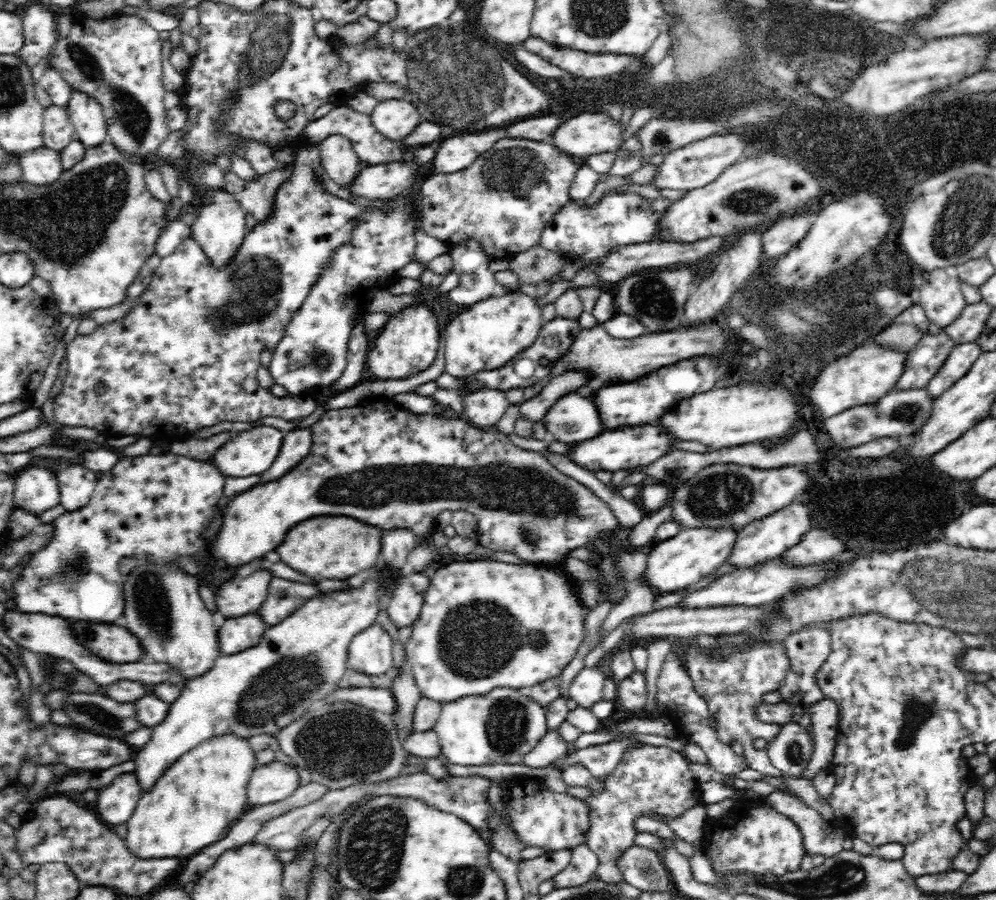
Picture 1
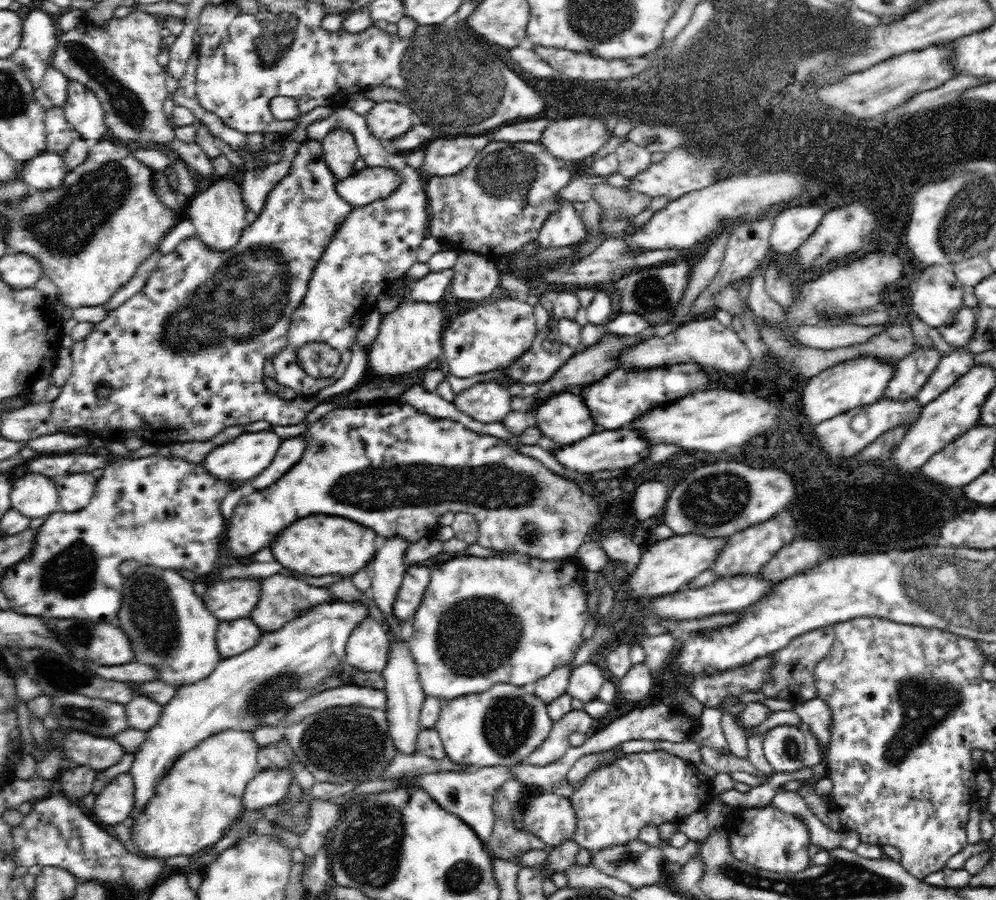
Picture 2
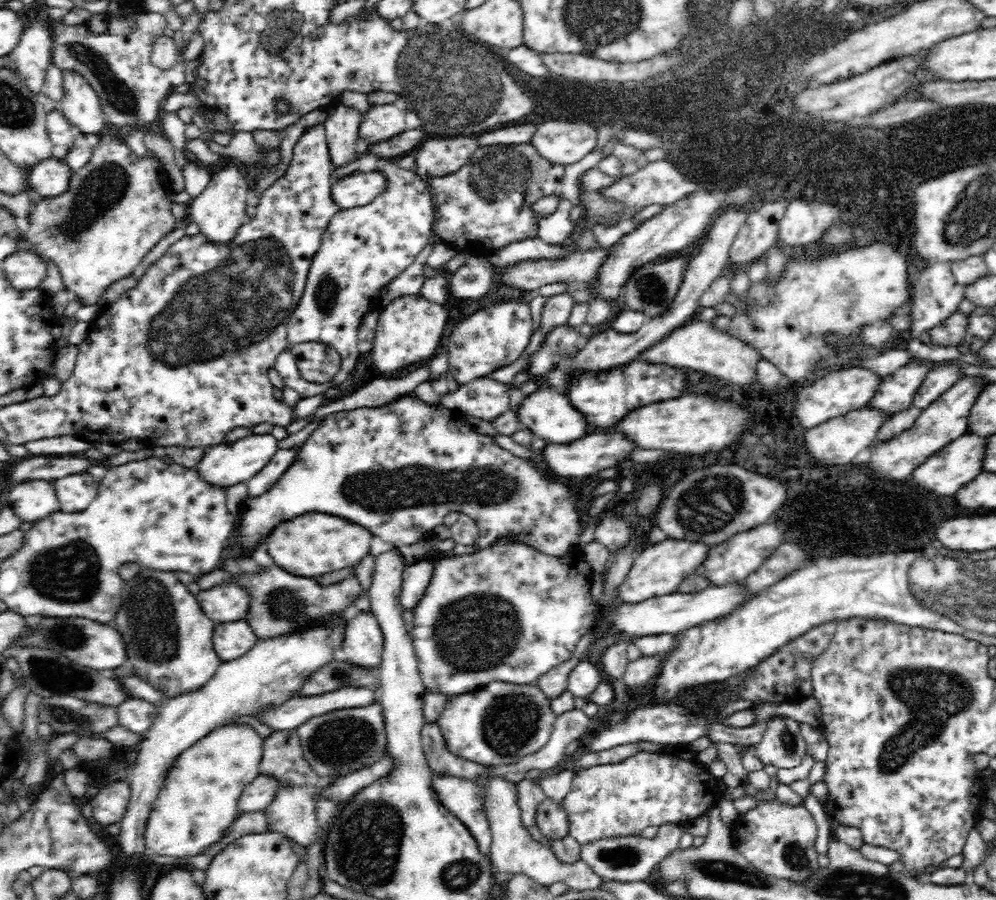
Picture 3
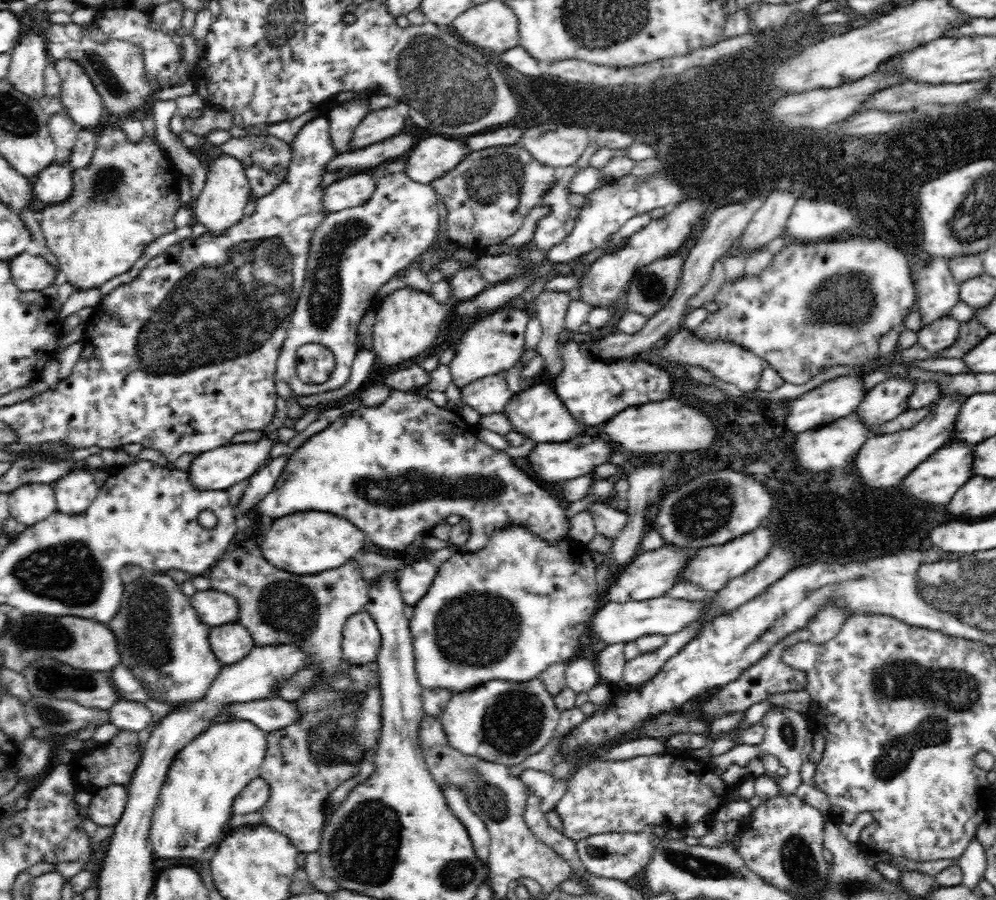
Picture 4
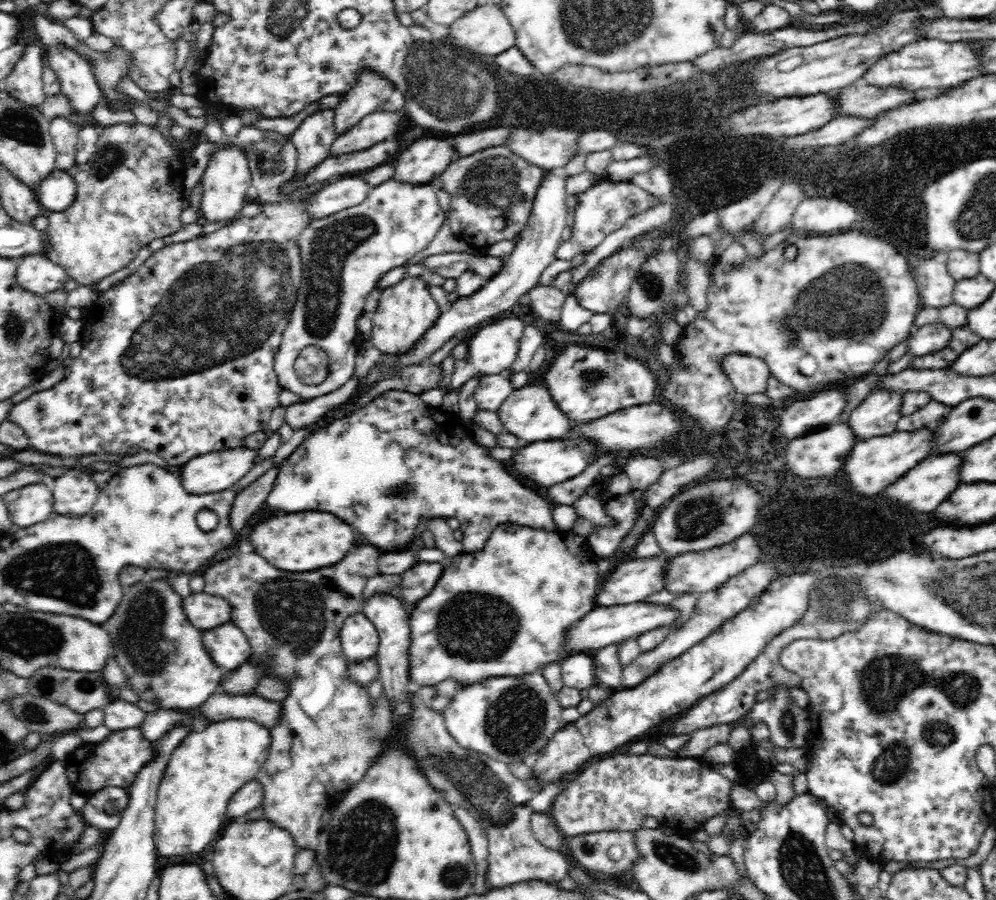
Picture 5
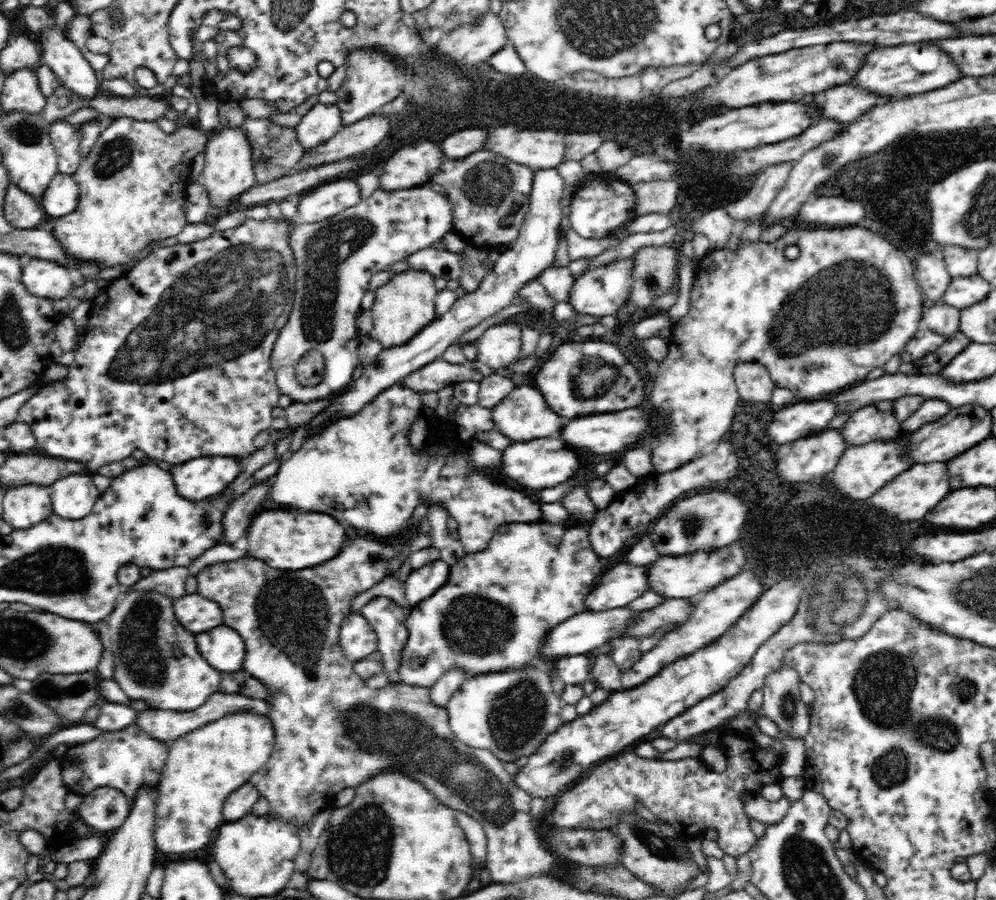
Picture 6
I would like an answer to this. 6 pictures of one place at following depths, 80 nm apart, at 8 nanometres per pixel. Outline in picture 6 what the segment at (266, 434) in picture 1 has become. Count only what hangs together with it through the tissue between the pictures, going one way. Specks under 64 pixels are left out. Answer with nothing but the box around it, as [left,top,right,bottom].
[168,457,242,501]

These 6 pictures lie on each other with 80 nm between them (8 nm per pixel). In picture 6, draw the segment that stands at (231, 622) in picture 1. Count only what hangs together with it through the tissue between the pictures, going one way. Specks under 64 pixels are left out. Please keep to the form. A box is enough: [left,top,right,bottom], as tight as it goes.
[195,624,246,674]

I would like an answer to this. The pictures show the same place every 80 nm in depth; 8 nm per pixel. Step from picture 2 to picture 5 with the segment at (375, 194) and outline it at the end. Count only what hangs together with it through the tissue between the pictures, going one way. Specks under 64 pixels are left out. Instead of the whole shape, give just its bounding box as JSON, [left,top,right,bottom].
[306,176,369,220]

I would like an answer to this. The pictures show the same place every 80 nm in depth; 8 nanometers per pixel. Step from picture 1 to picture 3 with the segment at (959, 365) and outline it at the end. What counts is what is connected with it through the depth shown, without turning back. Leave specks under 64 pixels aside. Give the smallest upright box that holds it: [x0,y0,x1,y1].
[912,363,962,410]

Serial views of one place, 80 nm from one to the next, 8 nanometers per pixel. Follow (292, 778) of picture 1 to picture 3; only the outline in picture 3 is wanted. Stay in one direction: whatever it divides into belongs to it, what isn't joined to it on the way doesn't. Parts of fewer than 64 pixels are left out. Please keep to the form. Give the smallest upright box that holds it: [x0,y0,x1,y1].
[238,775,278,813]

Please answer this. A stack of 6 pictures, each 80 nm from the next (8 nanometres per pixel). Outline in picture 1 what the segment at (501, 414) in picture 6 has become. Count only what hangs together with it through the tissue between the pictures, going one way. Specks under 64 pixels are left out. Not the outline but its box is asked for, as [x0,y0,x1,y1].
[542,394,606,445]

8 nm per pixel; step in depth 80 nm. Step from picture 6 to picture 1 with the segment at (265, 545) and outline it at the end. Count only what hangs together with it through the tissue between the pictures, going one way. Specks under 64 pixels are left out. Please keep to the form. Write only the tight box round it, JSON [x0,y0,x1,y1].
[276,516,384,581]

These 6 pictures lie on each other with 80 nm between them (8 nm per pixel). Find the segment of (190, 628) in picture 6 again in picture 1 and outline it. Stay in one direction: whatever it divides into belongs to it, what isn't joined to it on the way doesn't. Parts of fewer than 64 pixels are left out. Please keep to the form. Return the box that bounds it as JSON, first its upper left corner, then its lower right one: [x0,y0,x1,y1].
[215,569,270,619]

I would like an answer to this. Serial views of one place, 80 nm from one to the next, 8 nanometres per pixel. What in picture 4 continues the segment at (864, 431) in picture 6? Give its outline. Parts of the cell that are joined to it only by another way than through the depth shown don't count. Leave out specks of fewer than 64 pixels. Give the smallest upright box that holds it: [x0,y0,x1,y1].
[852,375,914,436]

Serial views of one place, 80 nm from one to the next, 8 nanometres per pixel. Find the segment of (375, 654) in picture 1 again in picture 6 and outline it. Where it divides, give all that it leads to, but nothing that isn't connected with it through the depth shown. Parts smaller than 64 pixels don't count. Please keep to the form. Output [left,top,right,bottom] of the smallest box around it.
[339,613,378,663]

